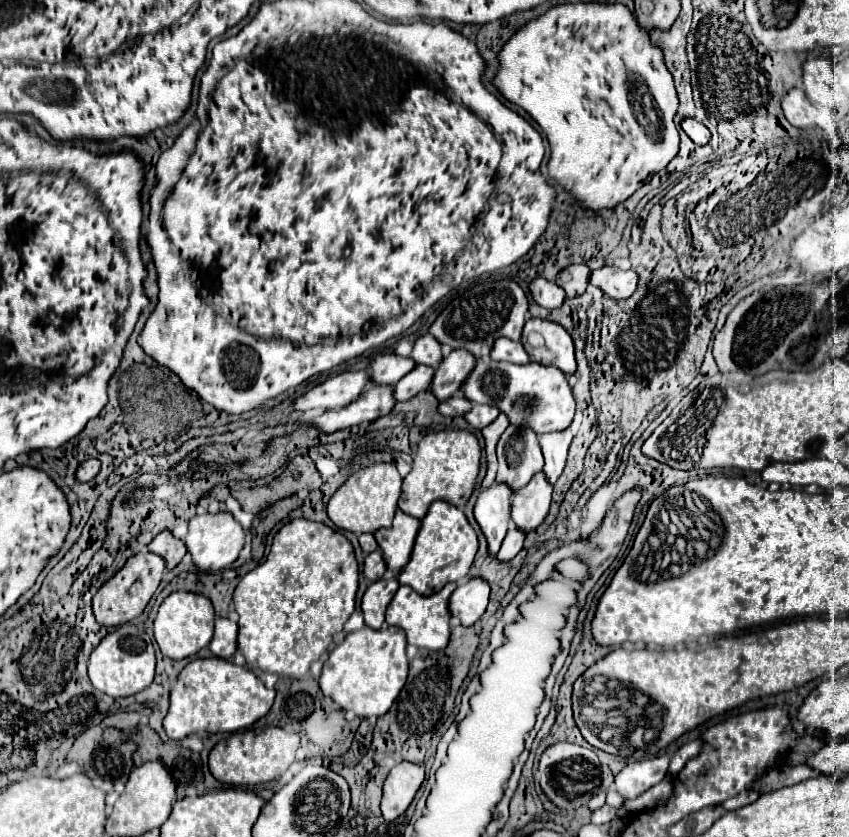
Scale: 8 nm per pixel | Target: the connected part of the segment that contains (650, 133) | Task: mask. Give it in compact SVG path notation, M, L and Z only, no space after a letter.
M578 2L578 4L558 4L552 6L542 16L526 22L520 26L508 42L502 46L502 50L496 54L500 68L492 80L496 90L512 104L524 108L536 124L544 130L548 144L550 144L550 160L548 160L548 176L570 194L572 202L578 204L582 210L604 210L604 208L616 208L624 200L628 200L642 184L650 182L650 178L668 166L668 162L678 154L678 130L674 126L674 116L678 110L678 96L674 90L672 74L668 72L664 64L664 54L660 48L652 46L650 34L646 28L642 28L636 20L636 16L624 6L624 4L600 4L600 2Z

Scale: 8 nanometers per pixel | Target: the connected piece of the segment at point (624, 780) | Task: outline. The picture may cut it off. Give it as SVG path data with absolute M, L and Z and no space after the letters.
M670 754L654 760L640 760L626 764L614 778L614 788L624 800L632 800L646 792L648 788L656 786L668 770Z

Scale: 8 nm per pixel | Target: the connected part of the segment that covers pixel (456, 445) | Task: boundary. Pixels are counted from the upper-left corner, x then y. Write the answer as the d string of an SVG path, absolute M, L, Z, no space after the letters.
M442 430L426 434L418 444L412 470L402 482L402 496L398 502L400 510L422 520L434 500L446 500L454 506L464 508L476 486L480 458L482 448L470 430Z

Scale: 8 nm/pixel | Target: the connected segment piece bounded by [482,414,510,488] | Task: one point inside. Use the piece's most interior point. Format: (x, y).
(491, 433)

